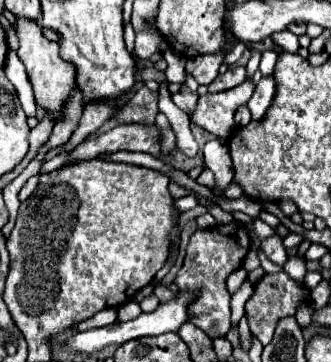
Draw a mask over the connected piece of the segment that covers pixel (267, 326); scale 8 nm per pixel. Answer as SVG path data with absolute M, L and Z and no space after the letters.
M284 271L264 275L254 287L254 295L246 301L250 331L262 341L262 345L268 345L276 323L286 315L294 315L304 299L308 299L306 287L294 283Z

